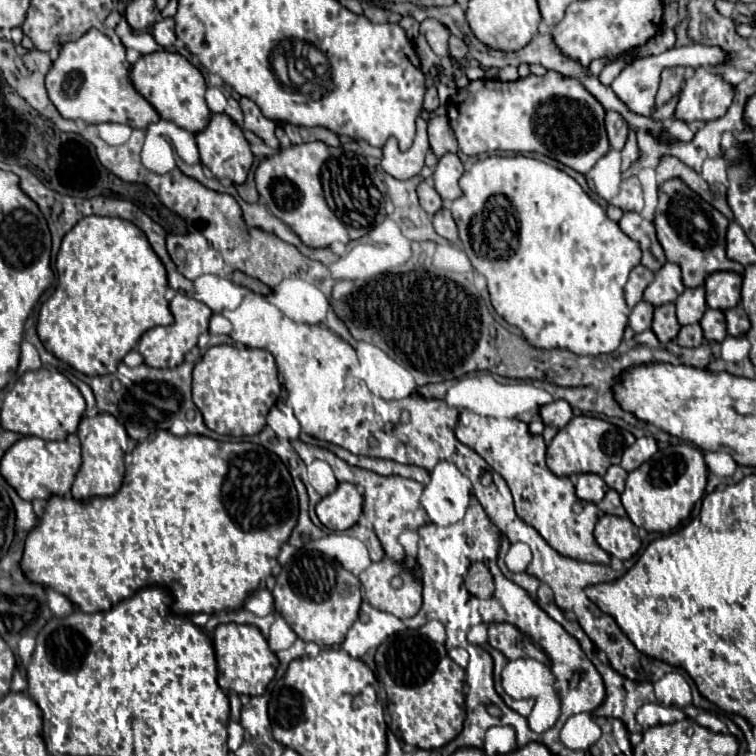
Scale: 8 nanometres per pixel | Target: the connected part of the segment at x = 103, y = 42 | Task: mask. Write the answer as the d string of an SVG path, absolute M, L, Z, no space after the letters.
M99 29L87 31L81 39L61 47L59 59L53 63L45 79L49 99L65 119L83 119L93 125L111 121L147 129L161 117L155 107L135 91L129 79L129 69L123 61L125 59L117 53L113 41L105 33Z

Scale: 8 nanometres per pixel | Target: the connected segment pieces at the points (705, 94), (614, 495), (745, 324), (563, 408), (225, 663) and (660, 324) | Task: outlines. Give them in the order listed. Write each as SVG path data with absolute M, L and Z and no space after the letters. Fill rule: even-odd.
M699 69L683 85L673 117L685 123L715 121L725 115L731 101L733 87L727 85L721 75L709 69Z
M609 489L607 495L598 503L599 511L602 514L617 515L617 517L623 517L625 515L625 509L621 505L621 499L619 499L619 493Z
M741 305L727 309L727 311L725 311L725 319L727 319L727 331L729 331L733 337L747 333L747 329L749 329L749 319L747 319L747 315L745 315L745 311L743 311Z
M553 401L553 403L547 403L539 409L539 415L543 419L545 425L551 425L551 427L565 427L569 423L569 419L573 417L571 413L571 405L567 401Z
M225 623L215 629L213 637L215 657L217 657L217 683L225 691L237 691L243 695L263 695L265 687L275 675L275 669L279 665L279 659L275 653L271 653L265 637L261 631L253 625L237 625L237 623Z
M667 303L667 305L659 305L655 307L655 317L653 317L653 333L657 335L657 339L661 343L673 341L679 333L679 321L675 315L675 305Z

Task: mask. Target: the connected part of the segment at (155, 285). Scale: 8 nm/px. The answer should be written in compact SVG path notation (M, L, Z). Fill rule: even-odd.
M99 215L83 217L63 237L57 255L57 275L57 289L41 307L37 333L49 353L85 375L115 373L117 365L137 345L139 337L147 329L173 323L169 301L165 299L167 271L149 245L147 235L143 235L143 231L139 231L139 227L135 227L131 221Z

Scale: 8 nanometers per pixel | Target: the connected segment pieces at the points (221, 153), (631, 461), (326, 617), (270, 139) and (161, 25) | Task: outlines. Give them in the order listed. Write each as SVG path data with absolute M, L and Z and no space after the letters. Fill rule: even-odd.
M213 113L209 117L209 123L203 131L195 133L195 141L199 147L201 163L217 177L217 179L231 179L233 183L243 183L247 179L247 171L253 165L253 153L249 149L249 143L241 131L239 125L233 123L233 119L225 113Z
M639 437L633 445L629 445L625 449L621 467L625 471L633 471L635 467L639 467L647 459L651 459L651 455L655 455L655 451L657 451L657 441L653 437Z
M299 551L277 575L273 589L275 609L303 641L315 641L321 647L341 645L347 629L355 623L361 607L359 579L343 569L333 557L319 551Z
M241 97L239 103L241 103L243 115L245 115L243 127L249 129L249 131L253 131L257 137L261 137L265 141L265 145L269 145L271 149L277 151L281 145L279 145L279 141L275 137L275 123L271 119L263 117L263 113L259 111L259 107L251 99Z
M173 17L157 19L153 23L153 37L161 47L171 49L175 43L175 21L173 21Z

